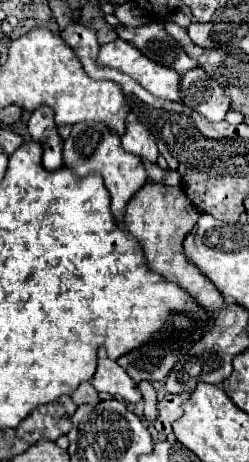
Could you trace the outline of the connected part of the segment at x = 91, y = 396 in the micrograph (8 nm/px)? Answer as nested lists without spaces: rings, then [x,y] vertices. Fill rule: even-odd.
[[[82,383],[82,385],[74,391],[72,401],[80,407],[80,405],[96,405],[96,403],[100,403],[102,399],[98,397],[98,391],[96,391],[90,383]]]

